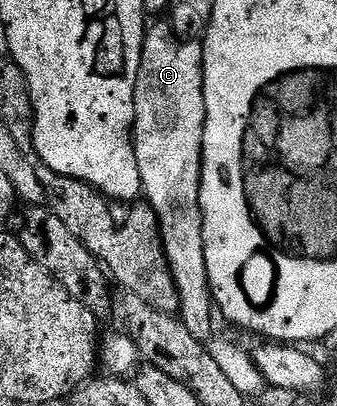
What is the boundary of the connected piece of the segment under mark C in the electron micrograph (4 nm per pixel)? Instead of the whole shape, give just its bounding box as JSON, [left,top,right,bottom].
[133,22,213,340]

